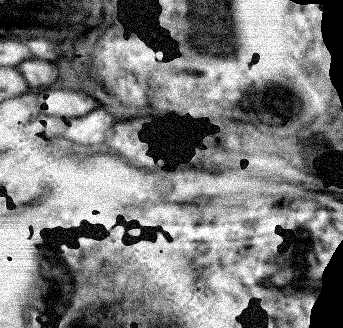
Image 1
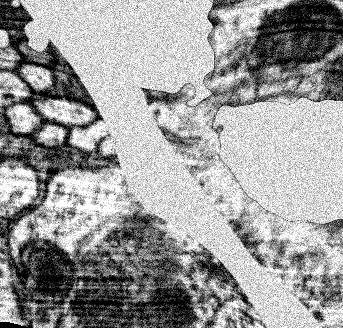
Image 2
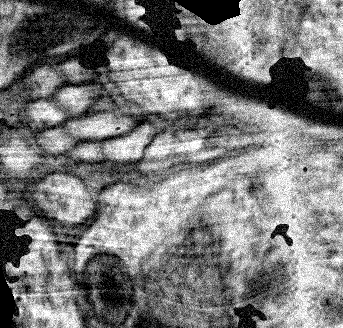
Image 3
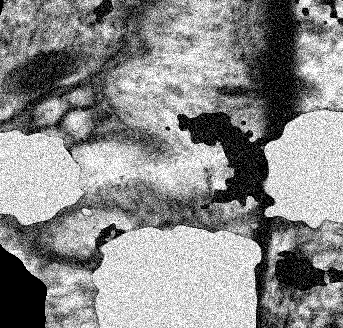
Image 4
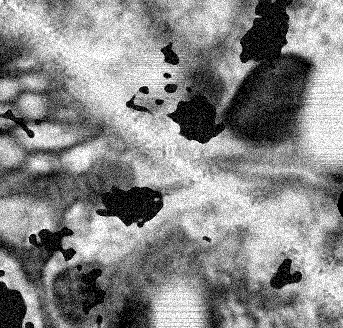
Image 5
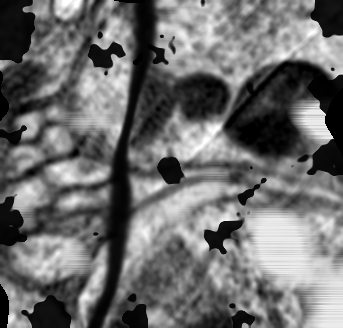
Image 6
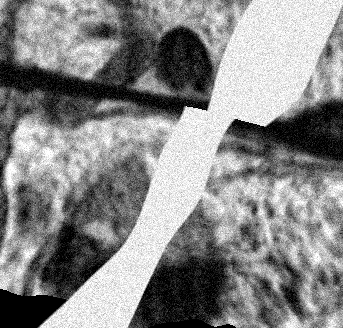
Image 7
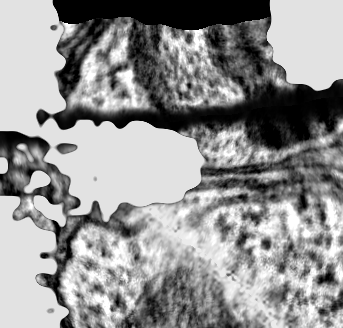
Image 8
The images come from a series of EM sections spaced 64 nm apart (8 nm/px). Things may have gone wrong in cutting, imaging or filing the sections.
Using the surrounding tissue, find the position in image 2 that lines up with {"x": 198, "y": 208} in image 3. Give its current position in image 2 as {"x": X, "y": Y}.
{"x": 131, "y": 208}

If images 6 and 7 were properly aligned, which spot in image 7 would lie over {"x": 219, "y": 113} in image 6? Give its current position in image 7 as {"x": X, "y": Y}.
{"x": 200, "y": 89}

